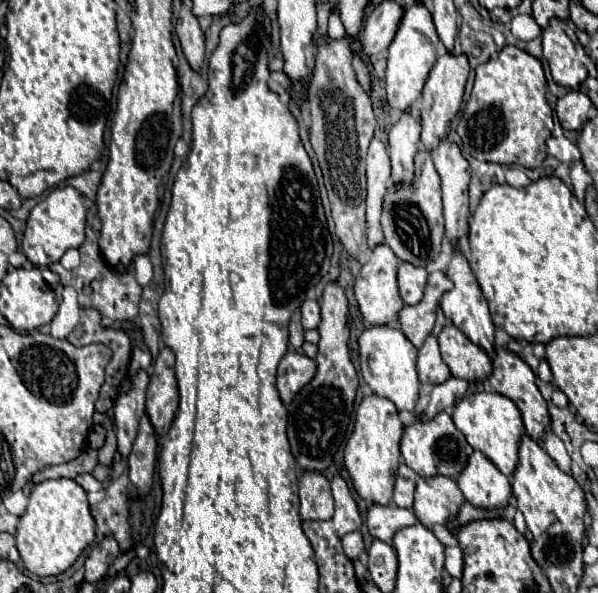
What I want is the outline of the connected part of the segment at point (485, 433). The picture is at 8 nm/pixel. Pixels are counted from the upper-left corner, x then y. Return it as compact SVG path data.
M474 392L454 406L452 420L474 450L480 450L488 460L492 460L502 474L512 476L518 462L518 442L524 434L524 424L520 410L510 398L496 392Z

